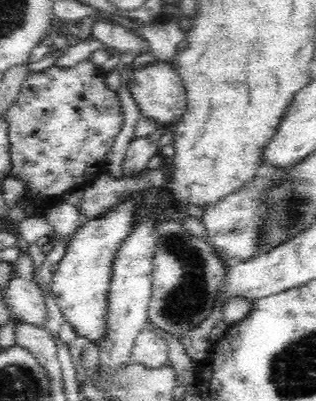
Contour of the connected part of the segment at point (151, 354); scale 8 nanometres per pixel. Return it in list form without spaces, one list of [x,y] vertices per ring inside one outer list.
[[[148,328],[137,335],[129,358],[130,363],[141,364],[149,369],[161,369],[170,364],[167,342],[158,331]]]

